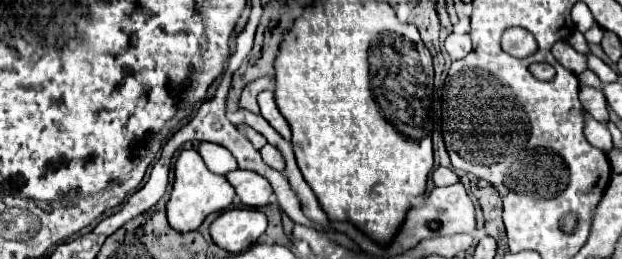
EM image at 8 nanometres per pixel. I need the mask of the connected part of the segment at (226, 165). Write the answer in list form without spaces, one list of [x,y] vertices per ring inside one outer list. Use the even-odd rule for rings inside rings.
[[[202,142],[202,144],[198,146],[198,154],[200,154],[202,160],[206,162],[208,170],[214,172],[214,174],[228,174],[228,172],[232,172],[232,170],[238,168],[236,158],[234,158],[226,148],[222,148],[220,144]]]

